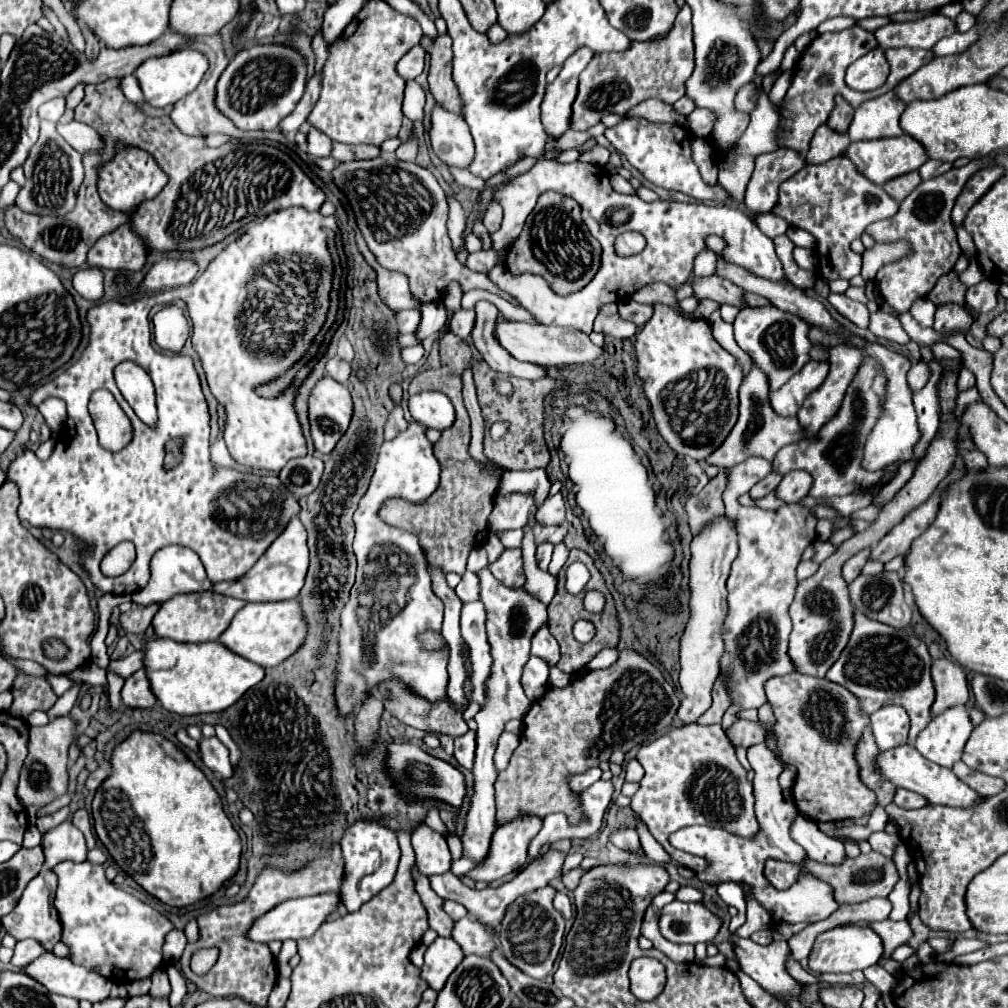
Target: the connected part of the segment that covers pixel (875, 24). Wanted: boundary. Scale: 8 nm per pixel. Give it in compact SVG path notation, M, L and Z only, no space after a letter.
M868 17L868 19L860 19L858 25L864 27L866 31L876 31L878 27L884 27L884 25L888 25L890 21L892 21L890 17Z

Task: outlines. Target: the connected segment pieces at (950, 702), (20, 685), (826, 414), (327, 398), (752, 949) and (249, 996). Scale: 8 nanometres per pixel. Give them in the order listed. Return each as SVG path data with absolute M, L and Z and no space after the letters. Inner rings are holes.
M936 659L932 663L932 681L936 687L936 701L932 705L932 713L938 715L948 707L960 705L968 701L968 681L964 669L952 659Z
M18 669L18 675L14 679L12 695L14 695L14 703L8 713L18 719L26 719L36 710L47 712L50 705L58 699L46 679L26 675L22 669Z
M836 345L834 349L830 349L830 371L826 381L806 397L802 409L798 411L798 421L804 427L806 437L816 435L818 427L822 427L832 415L836 415L844 391L860 365L860 359L862 351L854 347Z
M324 377L312 389L310 395L310 425L312 439L318 453L330 453L336 443L348 431L348 421L352 421L352 399L346 385Z
M732 935L732 941L736 943L736 955L740 961L740 967L746 975L750 975L766 993L770 993L776 1001L782 1005L788 1005L788 999L800 999L800 995L806 989L806 983L796 981L786 967L786 961L790 957L790 947L786 941L772 941L770 945L758 945L752 939L738 939Z
M338 845L330 853L320 855L306 869L296 871L296 873L282 873L278 869L264 869L258 875L246 901L236 903L236 905L224 905L224 907L218 907L218 909L208 911L198 917L200 941L196 941L194 945L186 945L186 949L180 957L180 969L182 969L184 977L190 979L198 989L202 989L214 997L240 997L252 1005L266 1007L268 995L278 981L276 959L270 953L268 945L252 943L244 937L248 927L252 925L254 919L258 919L260 915L270 911L274 905L278 905L286 899L318 895L318 893L326 893L326 891L338 891L340 883L342 883L342 873L344 873L344 859L342 859ZM212 945L220 949L218 961L214 963L214 967L206 975L196 975L190 969L192 955L202 947L212 947Z

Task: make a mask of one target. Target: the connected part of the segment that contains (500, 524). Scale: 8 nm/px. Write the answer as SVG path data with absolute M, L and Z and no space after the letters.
M510 495L504 499L498 497L492 509L492 515L488 519L490 529L494 533L522 529L530 515L530 507L532 507L532 499L526 495Z

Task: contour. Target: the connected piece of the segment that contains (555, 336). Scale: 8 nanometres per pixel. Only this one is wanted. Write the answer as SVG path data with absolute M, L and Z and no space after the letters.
M500 321L496 325L496 337L498 337L500 345L518 361L536 363L542 367L564 367L564 365L592 363L604 351L602 347L594 345L586 333L576 331L572 327L546 327L546 325L532 325L532 323Z

